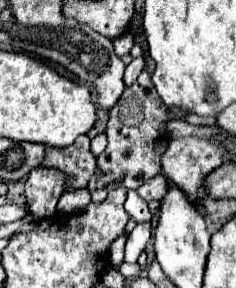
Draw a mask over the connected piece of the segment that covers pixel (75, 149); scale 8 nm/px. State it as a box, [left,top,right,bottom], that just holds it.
[42,135,96,191]

